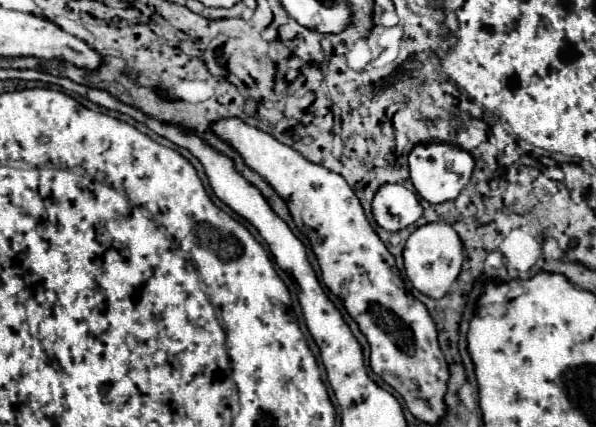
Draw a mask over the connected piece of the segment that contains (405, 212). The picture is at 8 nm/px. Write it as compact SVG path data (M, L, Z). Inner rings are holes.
M383 184L373 198L373 218L389 232L399 232L423 216L421 200L401 184Z

